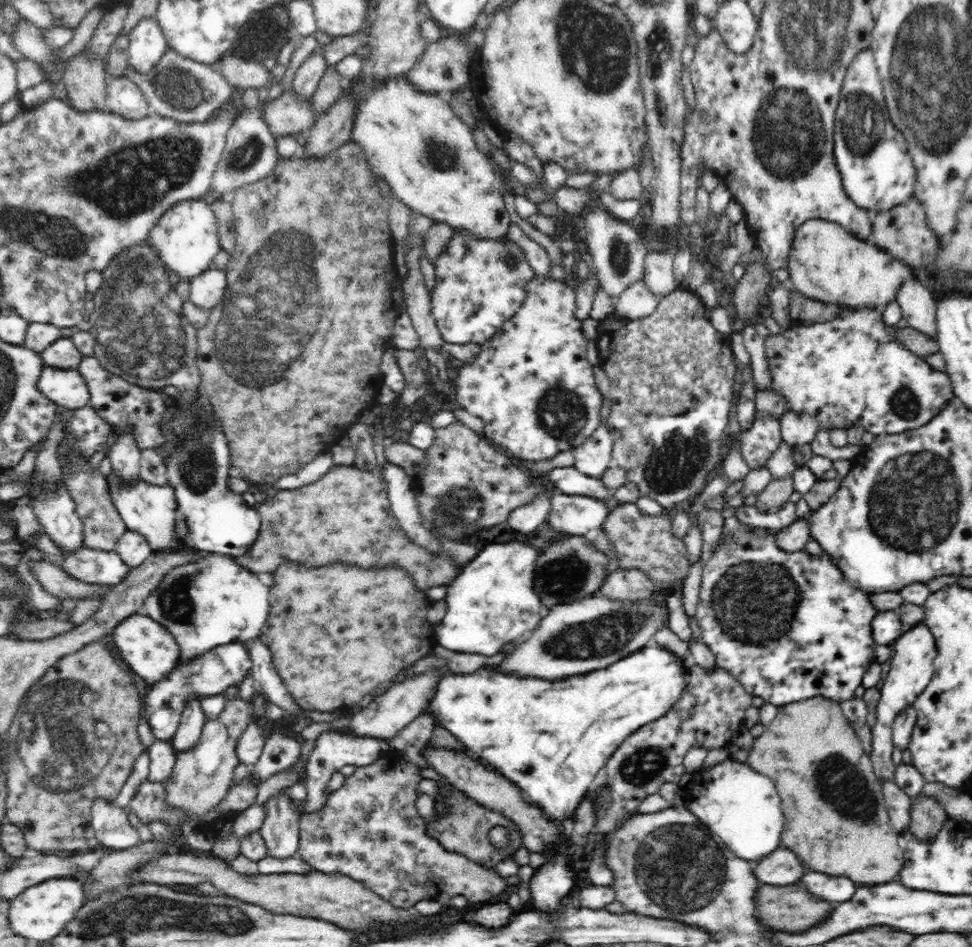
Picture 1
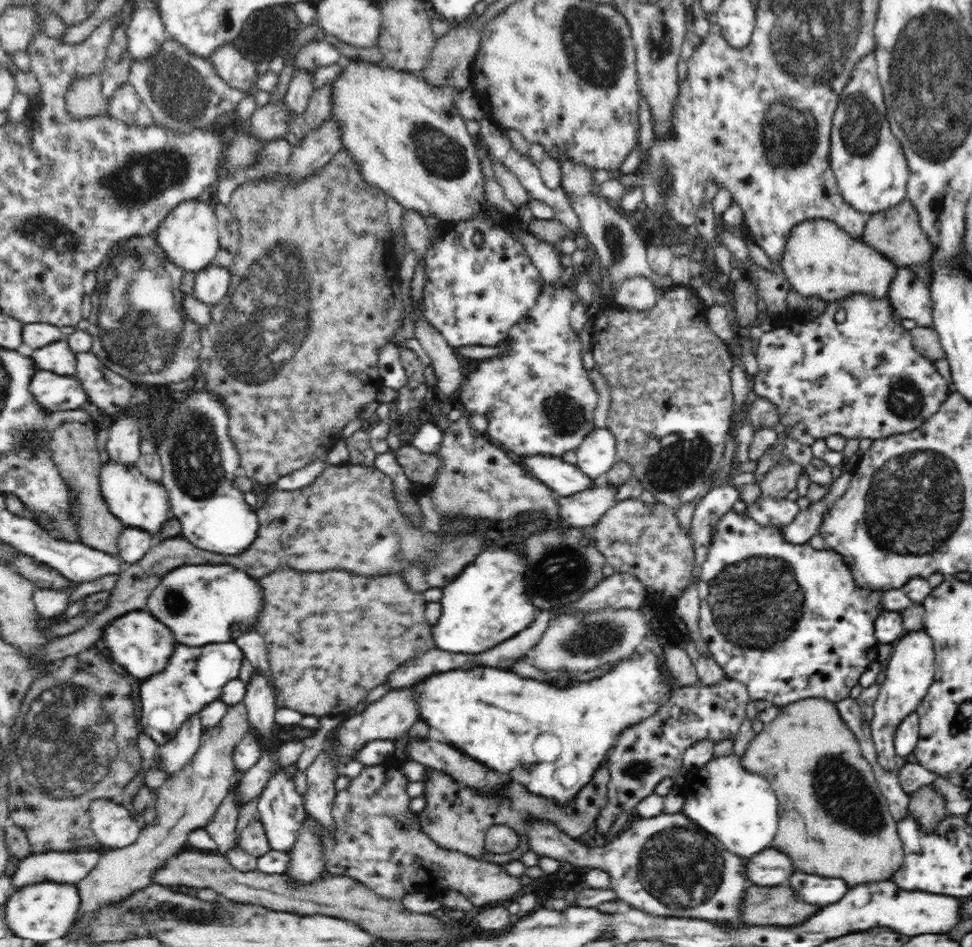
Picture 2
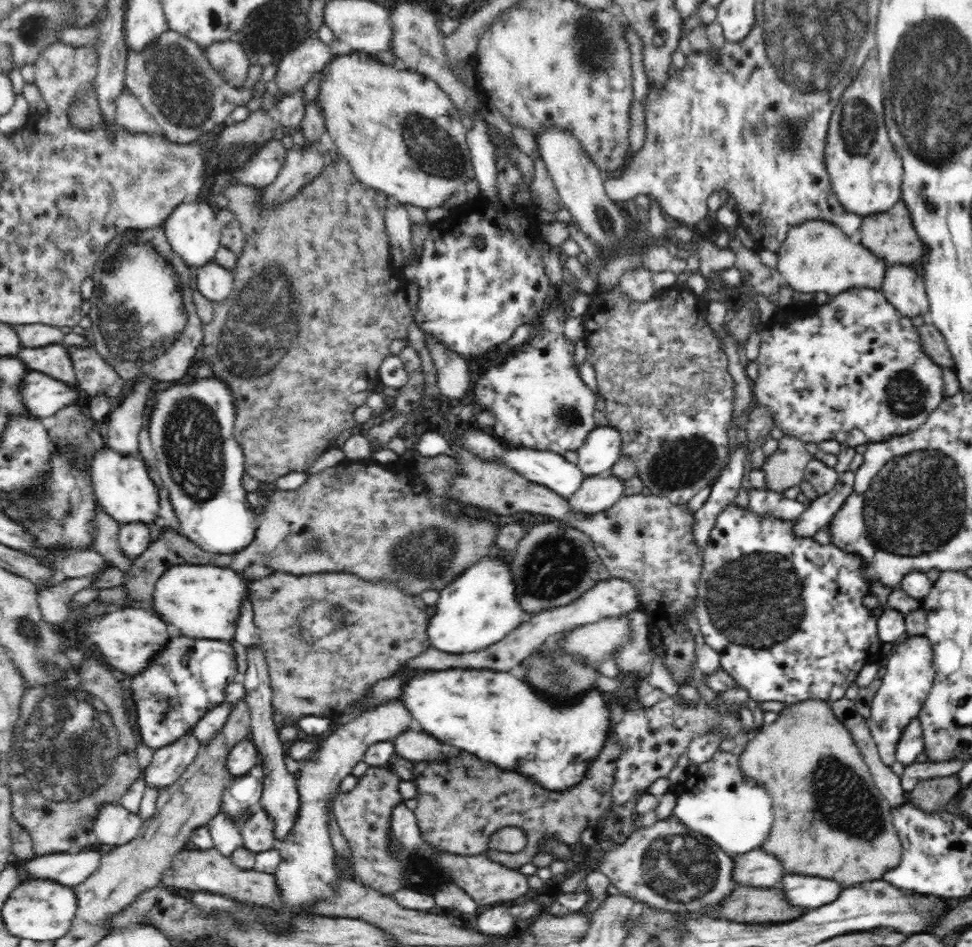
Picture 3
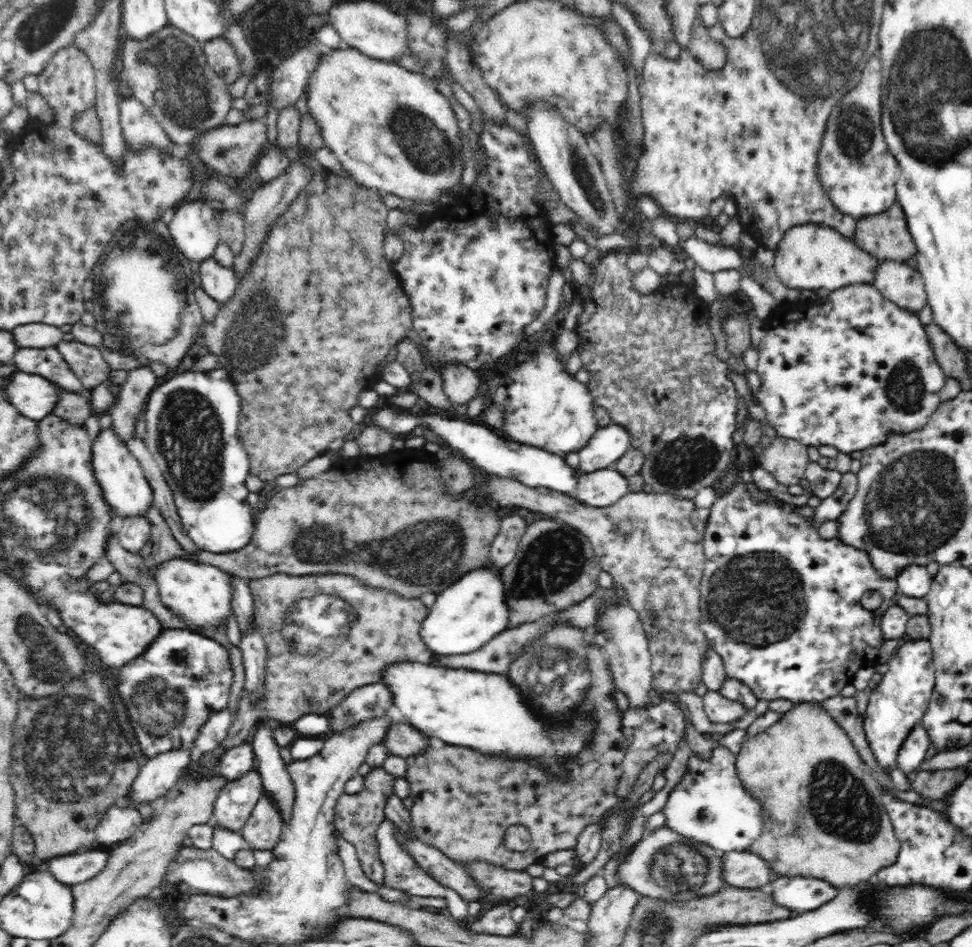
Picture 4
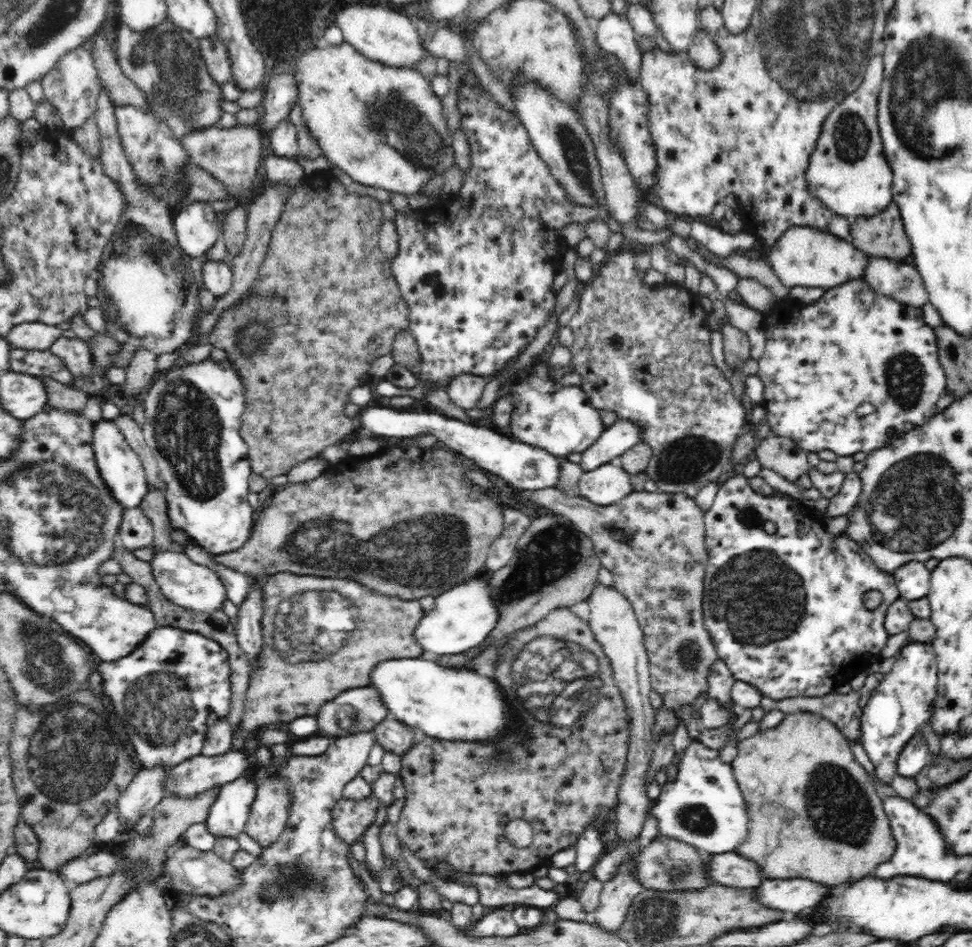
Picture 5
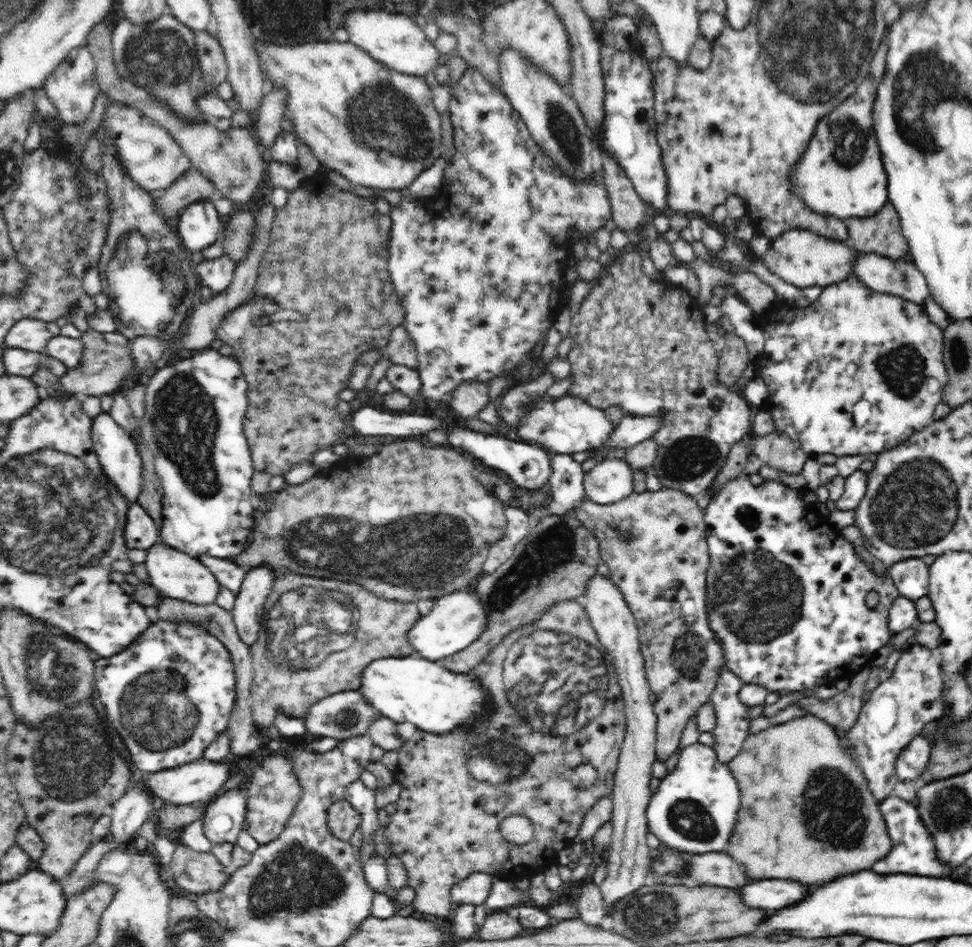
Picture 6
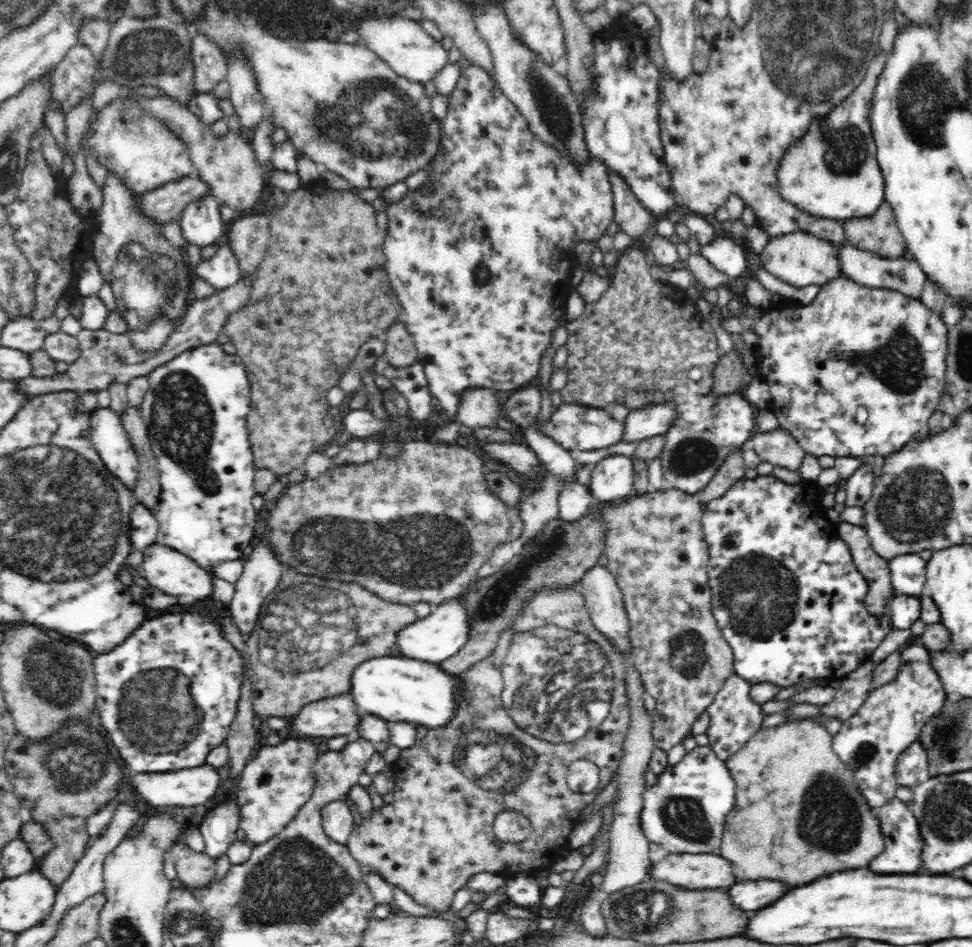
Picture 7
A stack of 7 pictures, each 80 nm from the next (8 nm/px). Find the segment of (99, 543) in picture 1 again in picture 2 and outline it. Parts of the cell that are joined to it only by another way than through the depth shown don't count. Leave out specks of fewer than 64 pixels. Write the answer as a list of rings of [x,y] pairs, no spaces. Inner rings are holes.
[[[64,423],[52,432],[49,448],[62,480],[68,485],[70,498],[78,507],[80,542],[108,554],[117,554],[118,537],[125,526],[110,512],[101,493],[100,453],[96,451],[96,435],[84,423]]]

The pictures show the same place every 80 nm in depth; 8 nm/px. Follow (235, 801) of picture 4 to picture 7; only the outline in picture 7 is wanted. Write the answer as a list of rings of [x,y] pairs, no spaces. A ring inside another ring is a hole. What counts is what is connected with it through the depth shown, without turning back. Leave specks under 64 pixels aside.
[[[224,800],[214,808],[208,810],[206,816],[202,818],[201,824],[198,826],[205,840],[205,853],[216,859],[222,852],[227,852],[228,847],[237,840],[236,833],[240,826],[239,822],[239,806],[233,800]]]

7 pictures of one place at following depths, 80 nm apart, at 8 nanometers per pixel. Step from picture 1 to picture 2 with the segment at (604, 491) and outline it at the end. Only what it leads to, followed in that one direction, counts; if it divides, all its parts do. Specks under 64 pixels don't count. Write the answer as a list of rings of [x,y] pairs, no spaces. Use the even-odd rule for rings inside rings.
[[[530,455],[516,459],[531,477],[550,487],[556,496],[570,496],[593,489],[599,482],[558,456]]]

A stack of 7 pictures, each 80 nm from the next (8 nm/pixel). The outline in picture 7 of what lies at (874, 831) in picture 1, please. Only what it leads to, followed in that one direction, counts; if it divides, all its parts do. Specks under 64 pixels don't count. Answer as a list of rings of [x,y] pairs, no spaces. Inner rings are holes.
[[[815,718],[794,720],[781,726],[761,729],[750,737],[736,754],[725,760],[725,765],[735,781],[736,802],[726,822],[720,854],[732,862],[734,874],[738,878],[744,880],[766,878],[796,886],[796,882],[812,882],[812,878],[820,878],[836,870],[870,866],[876,855],[884,850],[885,841],[881,834],[879,818],[873,812],[873,807],[867,804],[867,799],[861,794],[861,790],[856,792],[860,781],[856,781],[855,769],[852,769],[852,765],[839,760],[839,756],[834,752],[832,739],[832,734],[824,724],[818,723]],[[800,820],[808,828],[820,830],[826,836],[828,846],[816,846],[816,838],[812,838],[812,830],[800,830]]]

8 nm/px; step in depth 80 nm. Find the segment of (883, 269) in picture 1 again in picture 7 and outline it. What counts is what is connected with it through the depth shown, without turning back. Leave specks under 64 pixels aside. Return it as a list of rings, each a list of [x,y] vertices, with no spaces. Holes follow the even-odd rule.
[[[796,231],[770,239],[768,246],[761,252],[760,258],[756,258],[756,266],[765,268],[776,278],[798,288],[810,285],[822,286],[843,274],[839,256],[840,248],[838,246],[810,233]]]

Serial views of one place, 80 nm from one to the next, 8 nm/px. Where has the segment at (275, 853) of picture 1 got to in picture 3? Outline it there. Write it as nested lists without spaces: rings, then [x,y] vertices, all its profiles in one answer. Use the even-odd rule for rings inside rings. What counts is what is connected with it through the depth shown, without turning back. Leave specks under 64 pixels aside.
[[[262,647],[258,648],[258,650],[250,650],[248,652],[248,669],[245,670],[241,679],[245,686],[244,701],[251,716],[251,740],[256,745],[257,752],[260,752],[260,760],[264,764],[263,791],[258,807],[268,814],[268,819],[274,825],[274,839],[276,839],[276,842],[280,842],[291,833],[293,824],[299,814],[300,797],[297,778],[290,774],[286,769],[286,765],[284,765],[285,752],[284,748],[282,748],[282,740],[280,740],[276,722],[274,722],[273,690],[271,689],[265,658]]]

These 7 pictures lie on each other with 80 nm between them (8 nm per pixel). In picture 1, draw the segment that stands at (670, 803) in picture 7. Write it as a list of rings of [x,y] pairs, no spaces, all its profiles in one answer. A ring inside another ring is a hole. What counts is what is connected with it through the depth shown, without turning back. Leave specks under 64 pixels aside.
[[[730,757],[716,763],[706,770],[699,771],[699,779],[694,795],[689,798],[688,809],[702,821],[711,832],[728,846],[738,858],[744,858],[753,864],[764,860],[764,857],[780,846],[780,826],[784,826],[784,814],[780,810],[780,796],[776,794],[774,781],[765,774],[750,768],[747,762],[741,763]]]

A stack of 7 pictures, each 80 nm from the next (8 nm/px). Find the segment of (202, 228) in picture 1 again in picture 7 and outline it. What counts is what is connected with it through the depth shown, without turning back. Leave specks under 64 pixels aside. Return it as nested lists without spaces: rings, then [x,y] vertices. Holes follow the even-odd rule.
[[[212,194],[188,203],[179,223],[188,245],[202,248],[223,241],[226,223],[220,217],[218,200]]]

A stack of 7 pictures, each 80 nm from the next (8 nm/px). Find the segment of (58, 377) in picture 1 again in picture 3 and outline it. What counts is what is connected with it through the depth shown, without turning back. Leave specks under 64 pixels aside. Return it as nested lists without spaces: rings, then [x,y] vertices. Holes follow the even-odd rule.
[[[30,371],[23,378],[20,395],[31,414],[39,419],[78,403],[81,390],[79,386],[66,385],[66,382],[56,380],[50,374]]]

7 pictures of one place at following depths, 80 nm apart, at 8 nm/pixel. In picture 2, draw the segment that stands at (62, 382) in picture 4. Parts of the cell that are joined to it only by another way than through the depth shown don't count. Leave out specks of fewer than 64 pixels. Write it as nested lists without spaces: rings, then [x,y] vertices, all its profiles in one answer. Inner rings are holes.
[[[63,339],[36,349],[30,359],[38,369],[51,370],[56,374],[75,374],[77,365],[75,354],[68,341]]]

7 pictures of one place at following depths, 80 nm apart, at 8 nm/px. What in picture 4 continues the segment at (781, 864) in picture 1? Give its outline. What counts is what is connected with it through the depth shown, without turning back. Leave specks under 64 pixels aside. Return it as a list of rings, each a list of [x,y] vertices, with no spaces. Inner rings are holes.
[[[752,852],[723,853],[722,876],[725,885],[738,886],[738,888],[760,888],[768,882],[772,882],[776,876],[772,870],[768,870],[768,862],[764,862],[761,856]]]

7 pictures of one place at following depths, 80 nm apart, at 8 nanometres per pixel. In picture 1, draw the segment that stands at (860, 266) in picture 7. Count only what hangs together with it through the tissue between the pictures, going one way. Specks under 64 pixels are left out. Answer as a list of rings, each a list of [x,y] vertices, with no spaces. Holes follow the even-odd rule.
[[[908,278],[899,286],[895,300],[900,305],[901,318],[908,321],[908,326],[936,339],[936,301],[930,290],[917,278]]]

